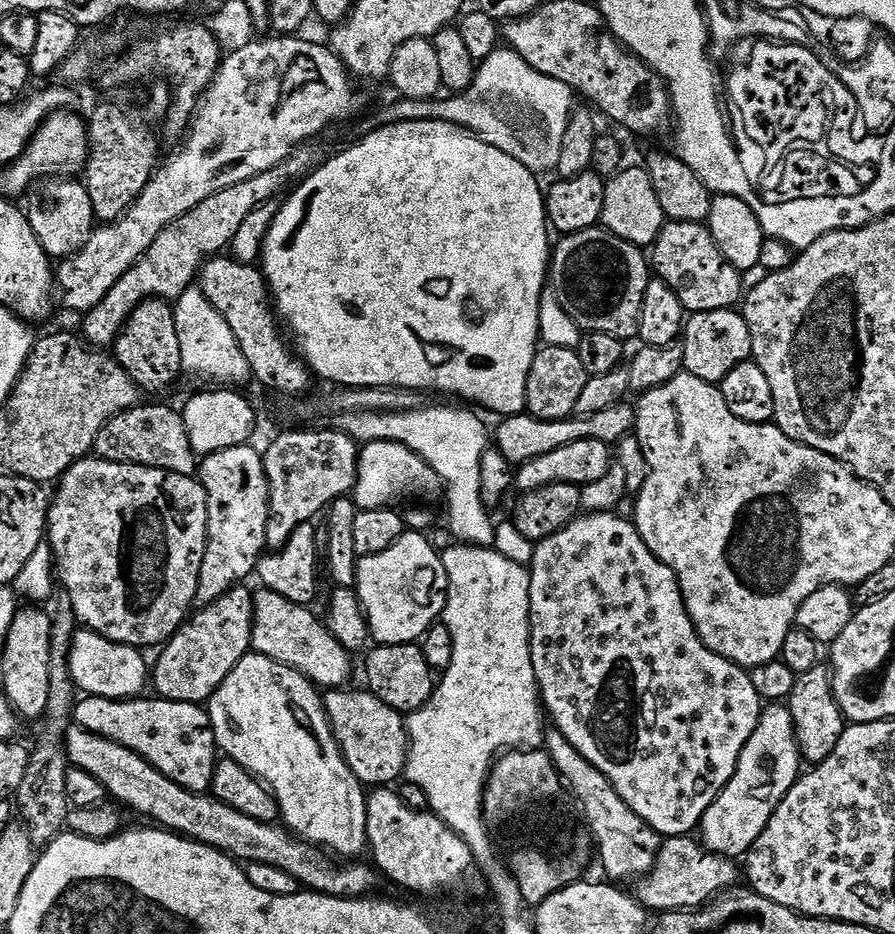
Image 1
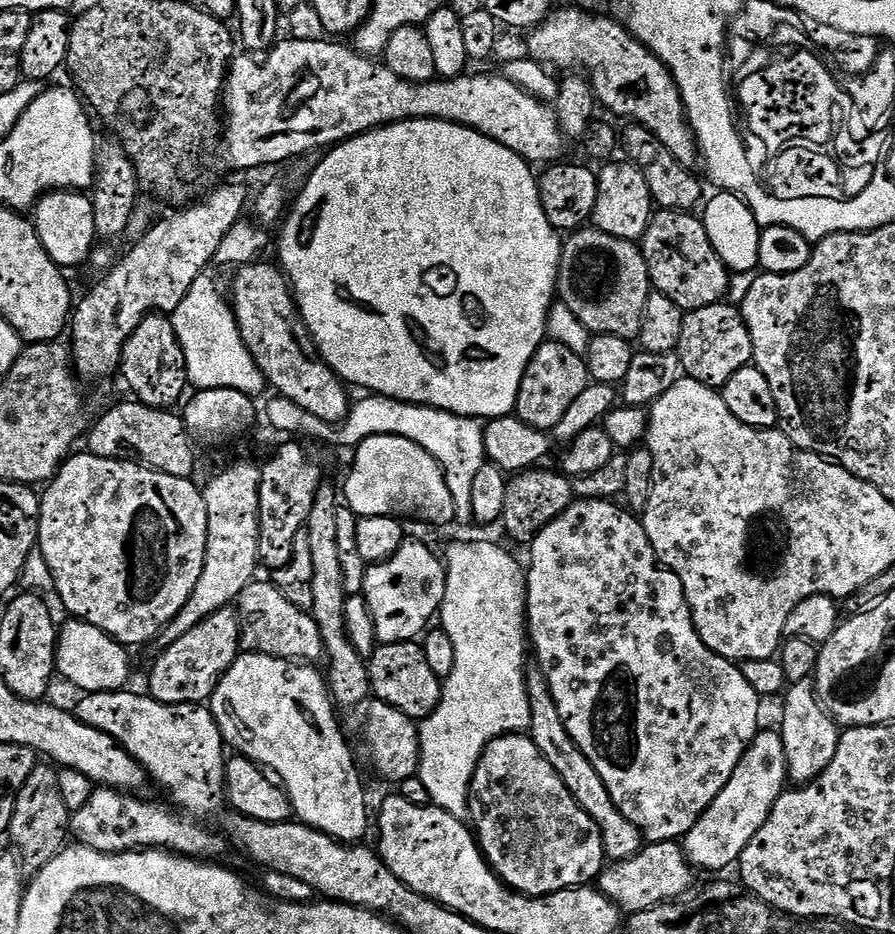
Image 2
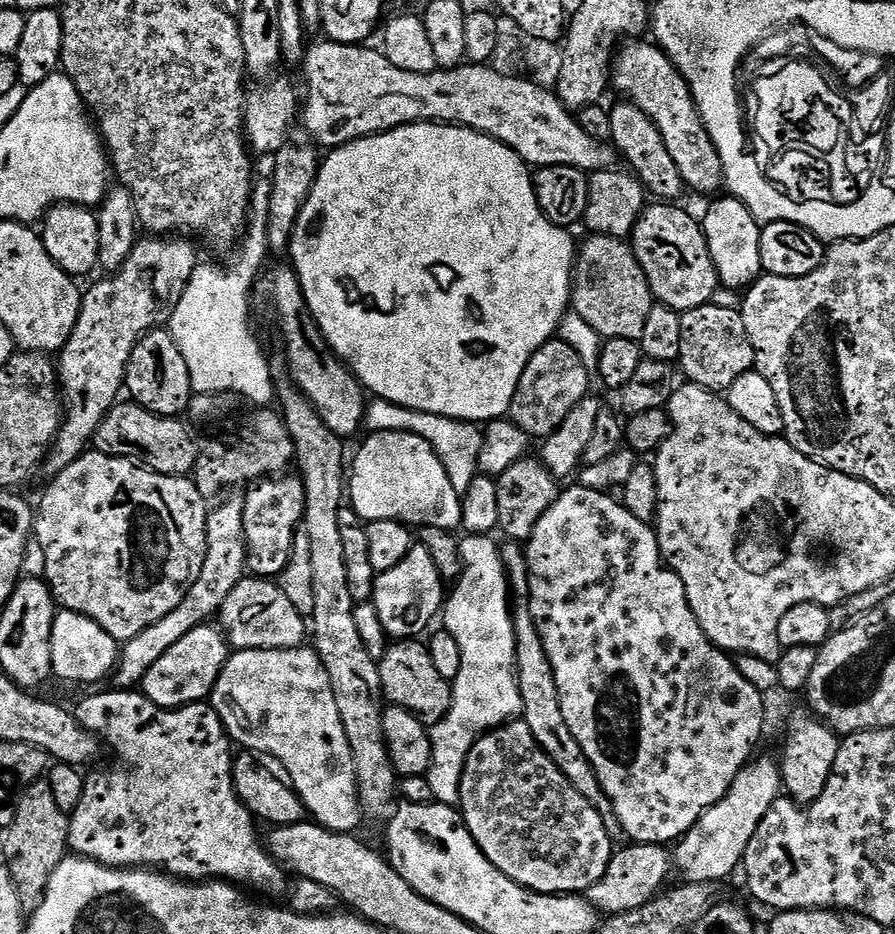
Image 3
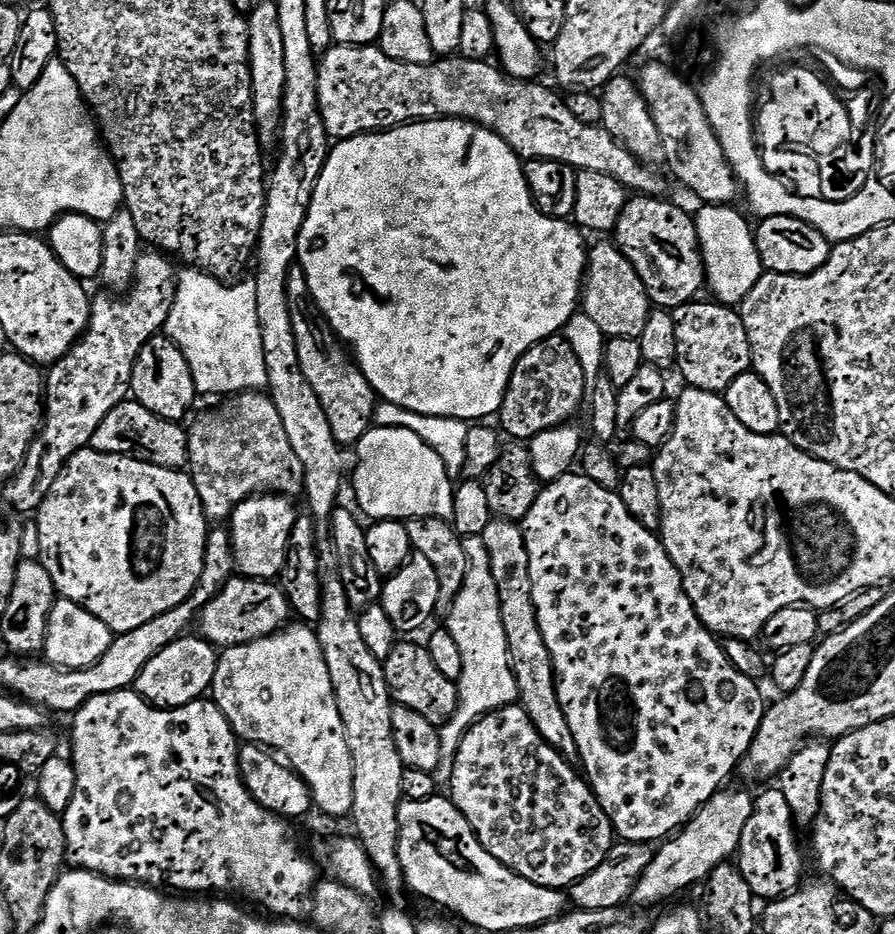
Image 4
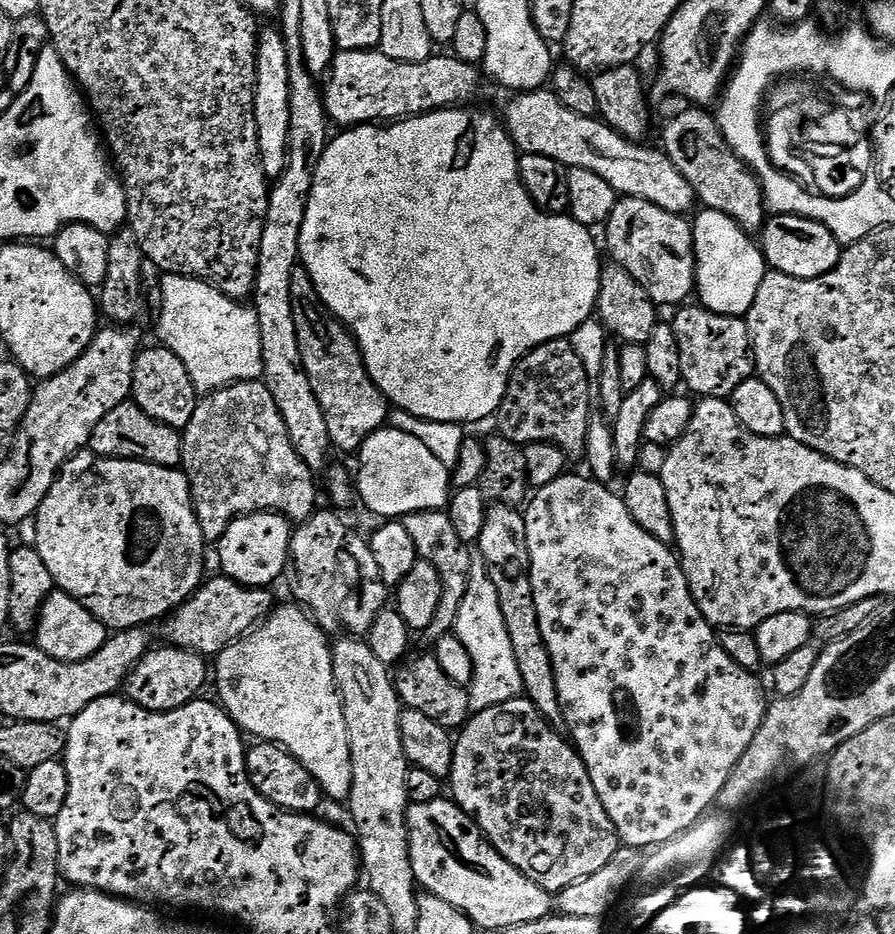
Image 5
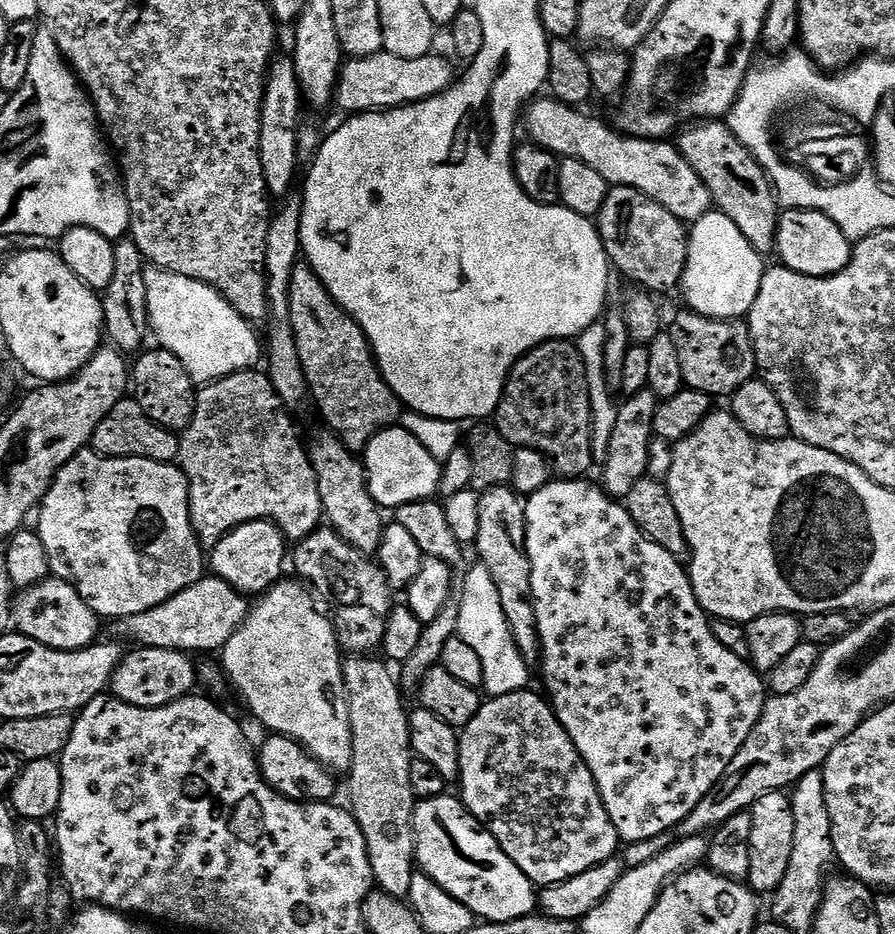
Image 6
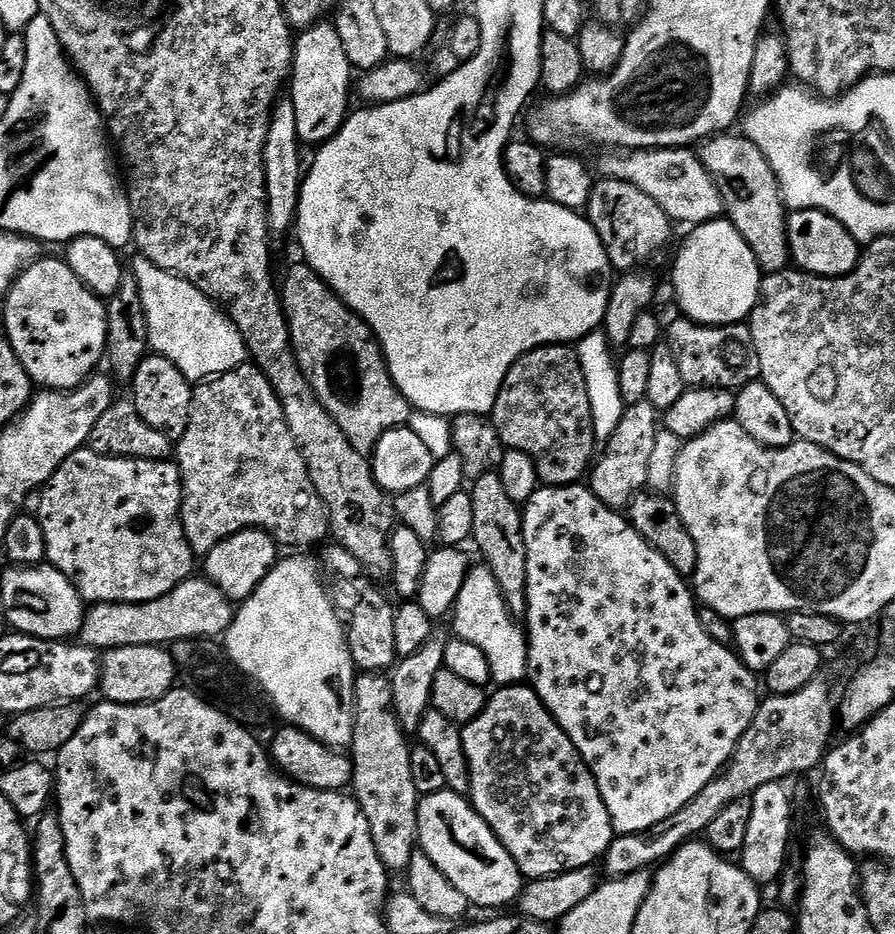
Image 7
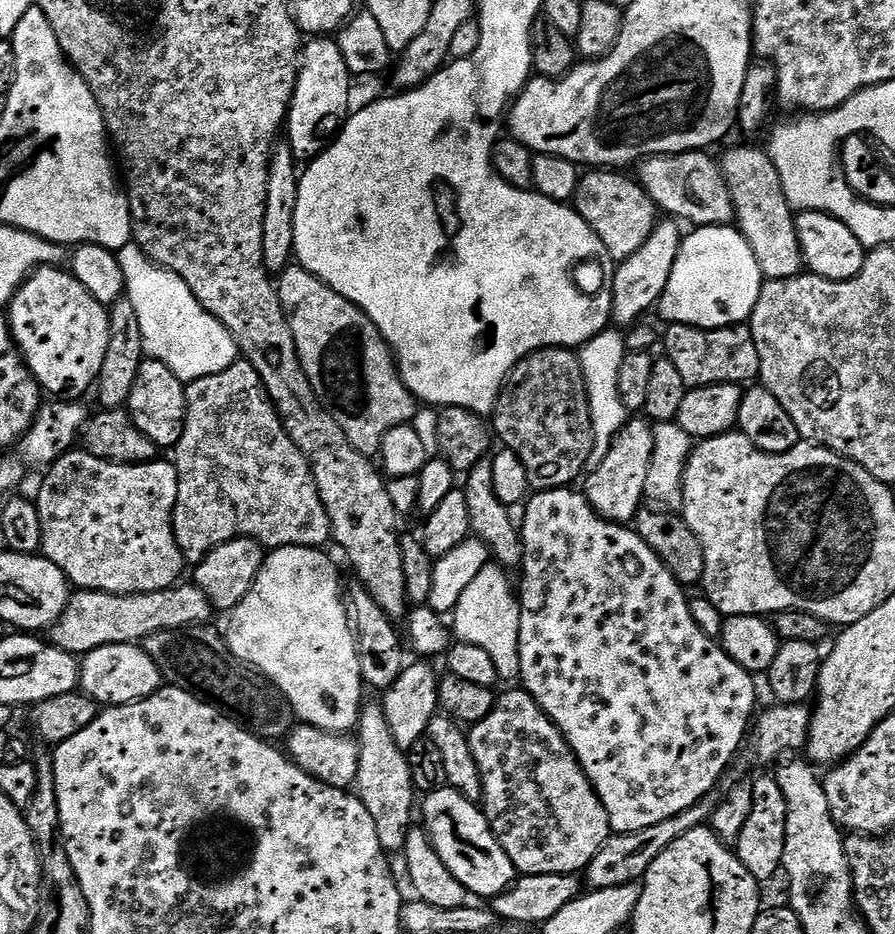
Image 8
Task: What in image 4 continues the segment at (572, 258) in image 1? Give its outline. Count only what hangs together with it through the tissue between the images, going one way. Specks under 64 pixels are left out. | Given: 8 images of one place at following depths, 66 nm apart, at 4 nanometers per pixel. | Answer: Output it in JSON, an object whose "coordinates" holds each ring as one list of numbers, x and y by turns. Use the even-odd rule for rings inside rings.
{"coordinates":[[615,243,591,245,586,269,586,283,582,288,582,312,598,325,608,338,635,340,646,330,646,322,654,310,638,270,630,266,626,254]]}

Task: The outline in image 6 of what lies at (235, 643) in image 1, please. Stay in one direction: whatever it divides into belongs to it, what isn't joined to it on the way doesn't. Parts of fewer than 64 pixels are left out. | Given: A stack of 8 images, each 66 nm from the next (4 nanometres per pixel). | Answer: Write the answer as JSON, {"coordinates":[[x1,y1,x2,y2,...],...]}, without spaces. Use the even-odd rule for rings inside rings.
{"coordinates":[[136,646,131,649,133,652,121,655,120,664,114,670,110,692,115,699,126,702,130,706,139,708,161,708,174,701,189,695,197,687,196,683,196,664,193,657,186,652,175,652,165,648,145,648]]}

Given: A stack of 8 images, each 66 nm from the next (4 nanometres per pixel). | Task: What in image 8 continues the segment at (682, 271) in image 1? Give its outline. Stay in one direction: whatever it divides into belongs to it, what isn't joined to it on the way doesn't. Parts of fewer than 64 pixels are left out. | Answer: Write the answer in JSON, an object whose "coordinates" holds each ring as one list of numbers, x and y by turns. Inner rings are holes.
{"coordinates":[[588,170,581,175,580,185,574,197,576,213,582,217,602,238,602,246,610,254,613,262,630,258,650,238,658,222,656,203,646,194,646,190,635,179,620,176,616,170]]}

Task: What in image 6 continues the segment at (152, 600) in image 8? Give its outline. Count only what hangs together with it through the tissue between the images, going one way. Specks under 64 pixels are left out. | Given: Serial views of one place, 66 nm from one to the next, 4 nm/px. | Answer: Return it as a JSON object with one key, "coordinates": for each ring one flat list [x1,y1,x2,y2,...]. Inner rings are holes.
{"coordinates":[[208,574,204,579,194,582,194,586,162,602,162,606,154,606,154,610,142,610,133,616,117,619,116,632,133,640,131,643,136,646,165,648,189,654,212,654,215,648,216,651,223,649,224,643,244,625,249,611,249,597]]}

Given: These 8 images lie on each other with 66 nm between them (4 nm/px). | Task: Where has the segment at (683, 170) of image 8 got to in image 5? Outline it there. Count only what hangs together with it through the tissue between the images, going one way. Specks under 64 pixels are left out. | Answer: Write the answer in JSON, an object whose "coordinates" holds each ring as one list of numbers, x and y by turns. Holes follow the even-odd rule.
{"coordinates":[[551,90,521,92,511,98,502,123,521,153,546,154,546,158,554,158,567,169,594,170,598,178,606,178,606,182,614,186,617,197,642,198,679,216,697,207,696,192,690,182,682,178,682,170,678,170,659,147,647,148,647,143,628,140,596,116,566,110]]}

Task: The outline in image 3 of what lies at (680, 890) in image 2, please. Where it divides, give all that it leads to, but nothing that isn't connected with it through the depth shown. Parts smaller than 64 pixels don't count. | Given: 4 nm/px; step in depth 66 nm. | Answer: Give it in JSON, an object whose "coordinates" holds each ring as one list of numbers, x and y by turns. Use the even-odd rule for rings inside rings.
{"coordinates":[[663,844,627,845,629,848,613,851,612,861,608,864,606,874,598,878,586,890,586,899,596,907,597,913,611,914,634,910,646,902,655,900,658,893,665,887,668,875,674,872,674,856]]}

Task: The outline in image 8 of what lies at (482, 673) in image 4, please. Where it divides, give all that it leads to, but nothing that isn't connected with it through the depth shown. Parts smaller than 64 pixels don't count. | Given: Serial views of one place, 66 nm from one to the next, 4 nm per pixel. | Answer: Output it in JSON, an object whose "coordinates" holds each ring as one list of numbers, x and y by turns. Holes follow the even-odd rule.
{"coordinates":[[490,562,482,574,478,574,478,578,466,586,462,598,458,598,455,612,450,616,455,639,461,644,486,650,494,661,494,670,501,681,515,681,520,675,520,601,508,576,509,573,499,564]]}

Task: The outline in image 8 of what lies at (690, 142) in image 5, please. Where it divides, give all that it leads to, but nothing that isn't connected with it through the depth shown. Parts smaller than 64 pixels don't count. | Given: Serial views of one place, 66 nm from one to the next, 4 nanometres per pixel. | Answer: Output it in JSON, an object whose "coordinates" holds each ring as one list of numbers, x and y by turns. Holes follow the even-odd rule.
{"coordinates":[[763,147,732,148,718,160,732,205,736,210,735,227,746,238,764,280,794,278,805,271,802,246,799,245,796,216,782,190,782,178,772,157]]}

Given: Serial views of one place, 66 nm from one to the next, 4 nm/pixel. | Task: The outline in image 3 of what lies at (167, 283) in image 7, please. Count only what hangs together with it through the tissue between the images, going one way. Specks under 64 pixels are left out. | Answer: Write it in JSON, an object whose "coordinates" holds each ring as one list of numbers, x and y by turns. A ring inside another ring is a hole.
{"coordinates":[[267,183,255,185,246,231,235,249,236,260,228,264,228,272,216,264,197,263,172,315,170,331,178,350,182,350,182,358,186,358,186,370,190,370,193,393,206,396,231,394,236,398,245,396,253,400,256,406,271,405,277,395,278,388,274,380,272,384,272,368,248,321,248,295,252,292,252,283,260,267,270,257,269,191]]}

